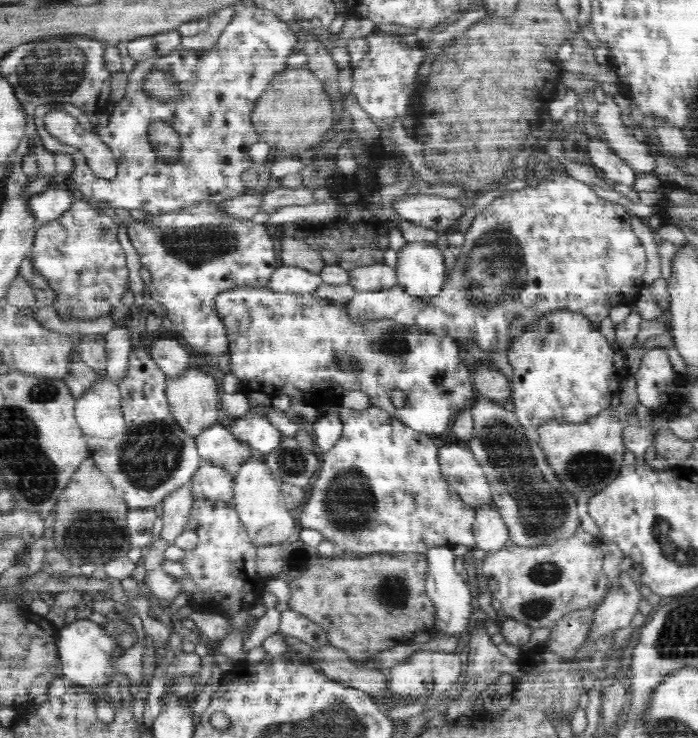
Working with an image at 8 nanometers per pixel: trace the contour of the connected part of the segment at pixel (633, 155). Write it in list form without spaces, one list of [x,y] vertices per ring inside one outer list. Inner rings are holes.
[[[606,95],[603,104],[599,104],[596,114],[592,116],[591,122],[599,125],[604,133],[604,139],[607,145],[616,153],[620,158],[624,159],[628,166],[632,167],[638,173],[653,172],[656,162],[656,150],[646,142],[639,142],[634,136],[628,135],[626,131],[626,124],[621,121],[620,113],[621,107],[616,103],[615,97]]]

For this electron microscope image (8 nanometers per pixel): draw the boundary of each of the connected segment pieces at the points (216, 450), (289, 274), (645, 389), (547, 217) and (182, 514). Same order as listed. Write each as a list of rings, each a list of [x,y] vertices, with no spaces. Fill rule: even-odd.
[[[216,424],[196,438],[197,452],[203,461],[232,474],[241,468],[242,462],[250,462],[251,447],[239,442],[224,426]]]
[[[279,266],[270,278],[268,289],[276,293],[312,293],[322,284],[322,277],[304,267]]]
[[[654,347],[643,354],[635,373],[639,402],[649,409],[660,407],[669,398],[676,398],[676,372],[662,347]]]
[[[550,172],[549,175],[546,175],[546,178],[548,178],[548,182],[546,182],[548,188],[530,188],[526,186],[521,190],[507,191],[501,197],[495,198],[490,205],[475,216],[470,228],[468,228],[468,232],[465,234],[463,245],[456,250],[454,262],[450,262],[450,266],[446,266],[446,276],[443,278],[442,290],[437,295],[430,298],[416,297],[416,295],[406,293],[398,284],[377,291],[357,292],[346,303],[349,306],[350,318],[353,318],[354,321],[373,321],[374,318],[394,319],[400,325],[414,325],[422,331],[446,335],[455,340],[470,338],[470,340],[476,342],[476,346],[482,352],[500,352],[500,354],[504,355],[508,352],[509,344],[514,336],[520,336],[526,326],[530,326],[532,322],[538,322],[548,312],[556,312],[556,310],[579,312],[588,318],[595,328],[599,328],[600,322],[602,322],[602,319],[608,318],[613,306],[620,304],[630,305],[637,300],[641,293],[645,293],[646,285],[642,279],[646,270],[644,246],[638,236],[634,234],[630,225],[633,215],[622,205],[598,197],[590,185],[582,183],[565,173]]]
[[[191,482],[170,494],[159,506],[163,526],[158,531],[158,538],[172,544],[181,532],[189,528],[188,518],[190,510],[194,507]]]

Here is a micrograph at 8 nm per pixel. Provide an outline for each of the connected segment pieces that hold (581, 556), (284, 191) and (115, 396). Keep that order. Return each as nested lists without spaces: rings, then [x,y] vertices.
[[[579,529],[574,537],[562,538],[526,548],[509,540],[498,552],[486,553],[482,564],[482,581],[492,598],[500,601],[500,617],[530,625],[530,629],[550,629],[565,614],[585,608],[596,608],[610,587],[603,570],[602,538]]]
[[[297,186],[293,188],[279,187],[272,191],[266,191],[262,204],[258,208],[258,212],[273,213],[276,209],[284,208],[285,206],[302,205],[306,206],[316,202],[312,195],[317,188],[306,188]]]
[[[106,374],[98,385],[77,398],[74,414],[81,432],[90,439],[112,439],[124,434],[120,389]]]

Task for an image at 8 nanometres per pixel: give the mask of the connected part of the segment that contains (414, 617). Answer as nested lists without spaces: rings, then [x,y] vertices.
[[[420,553],[337,555],[318,559],[302,570],[302,576],[288,579],[291,592],[289,608],[322,627],[330,645],[343,650],[352,662],[362,666],[368,664],[374,654],[385,653],[400,642],[430,632],[435,622],[435,608],[425,587],[429,570],[426,554]]]

